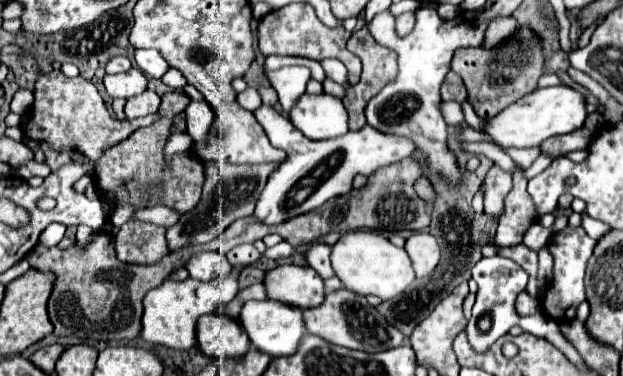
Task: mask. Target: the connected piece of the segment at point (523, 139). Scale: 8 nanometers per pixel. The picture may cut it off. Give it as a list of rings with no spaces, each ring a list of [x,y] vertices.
[[[555,86],[555,88],[539,88],[515,104],[507,106],[501,114],[487,120],[485,128],[481,130],[491,138],[493,144],[501,148],[535,148],[541,146],[547,138],[569,134],[583,126],[587,118],[585,98],[571,86]]]

